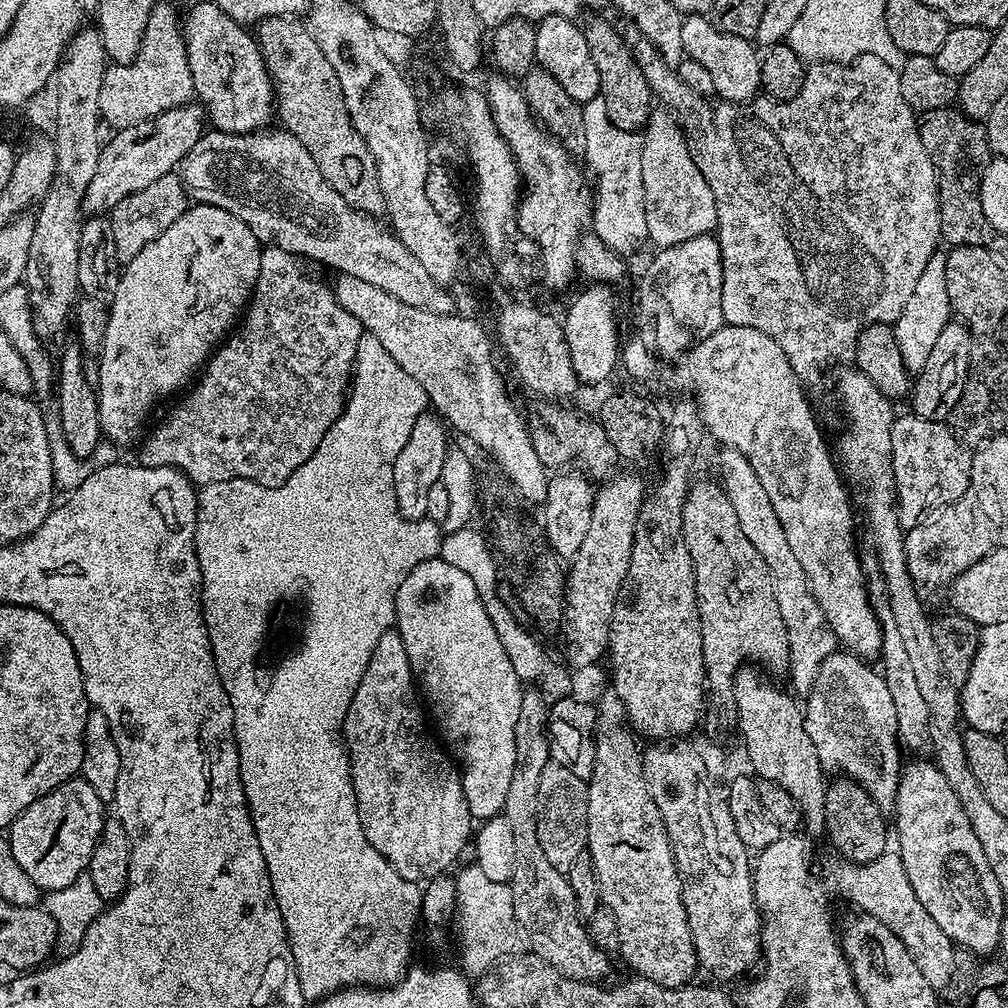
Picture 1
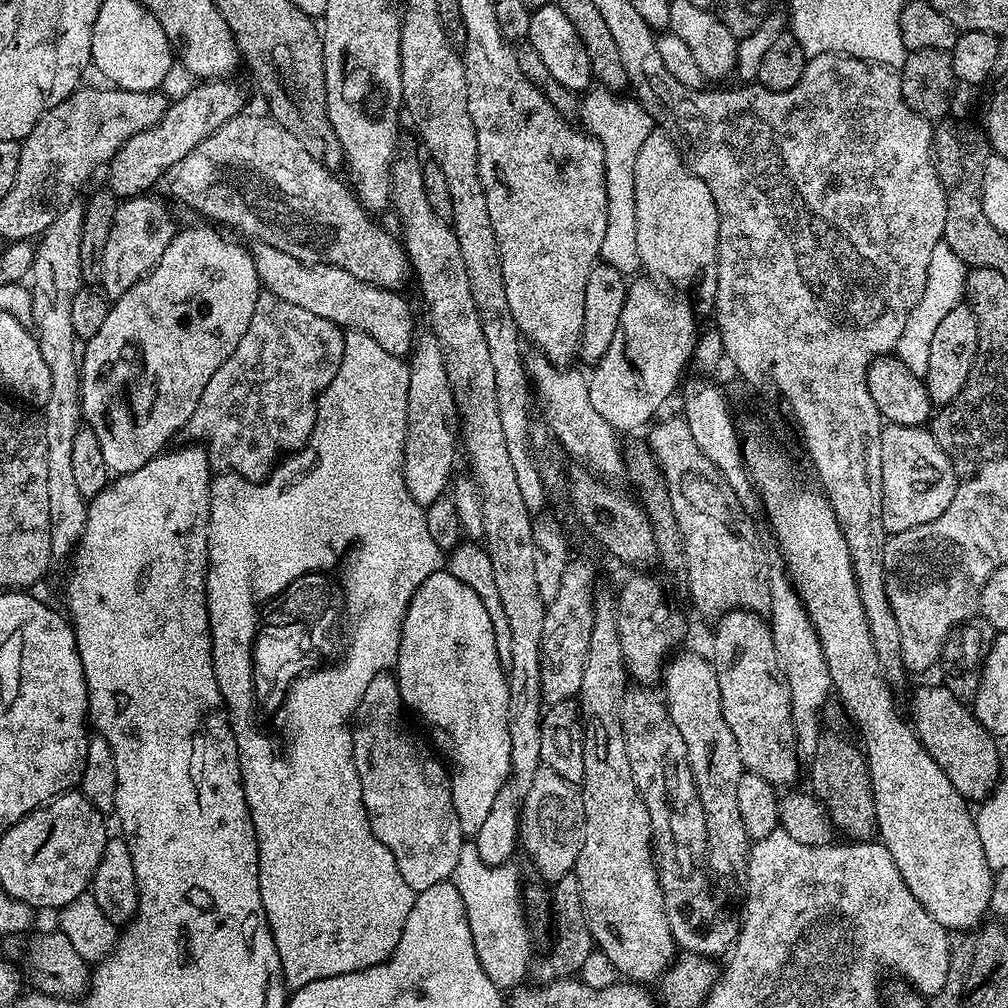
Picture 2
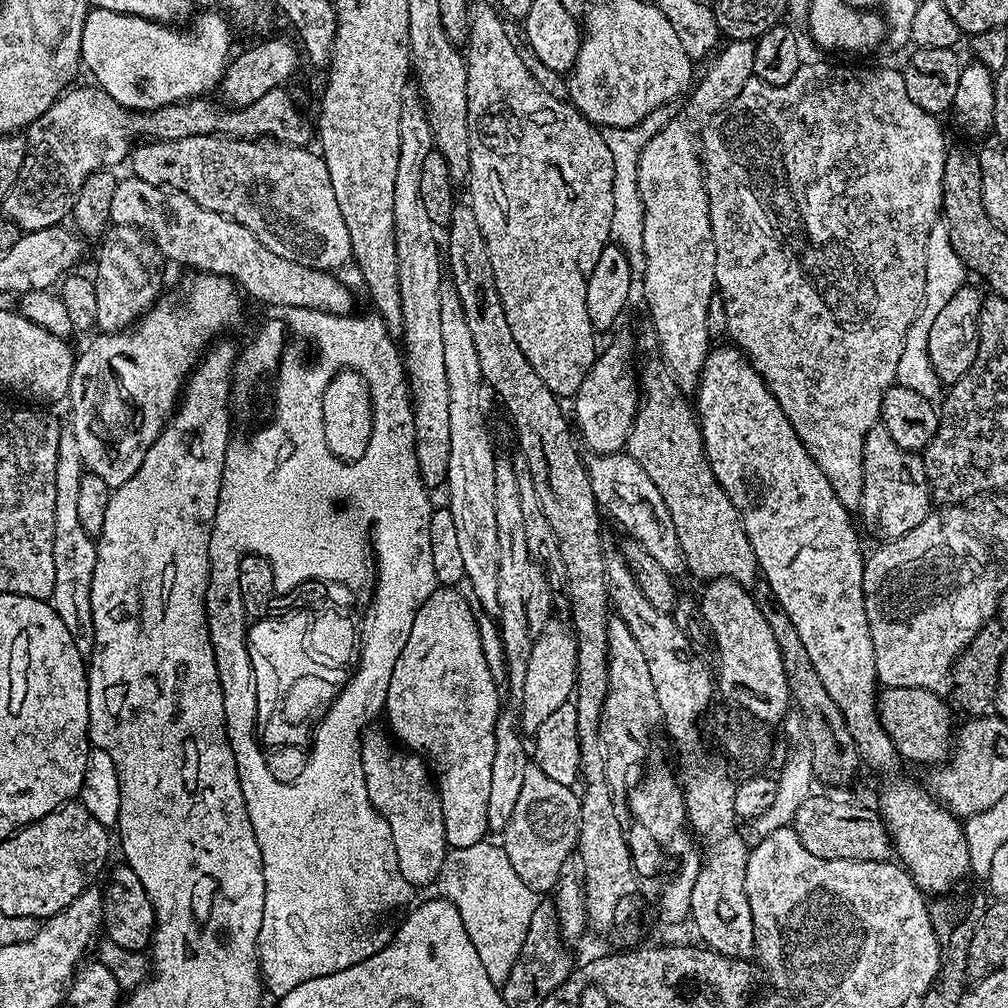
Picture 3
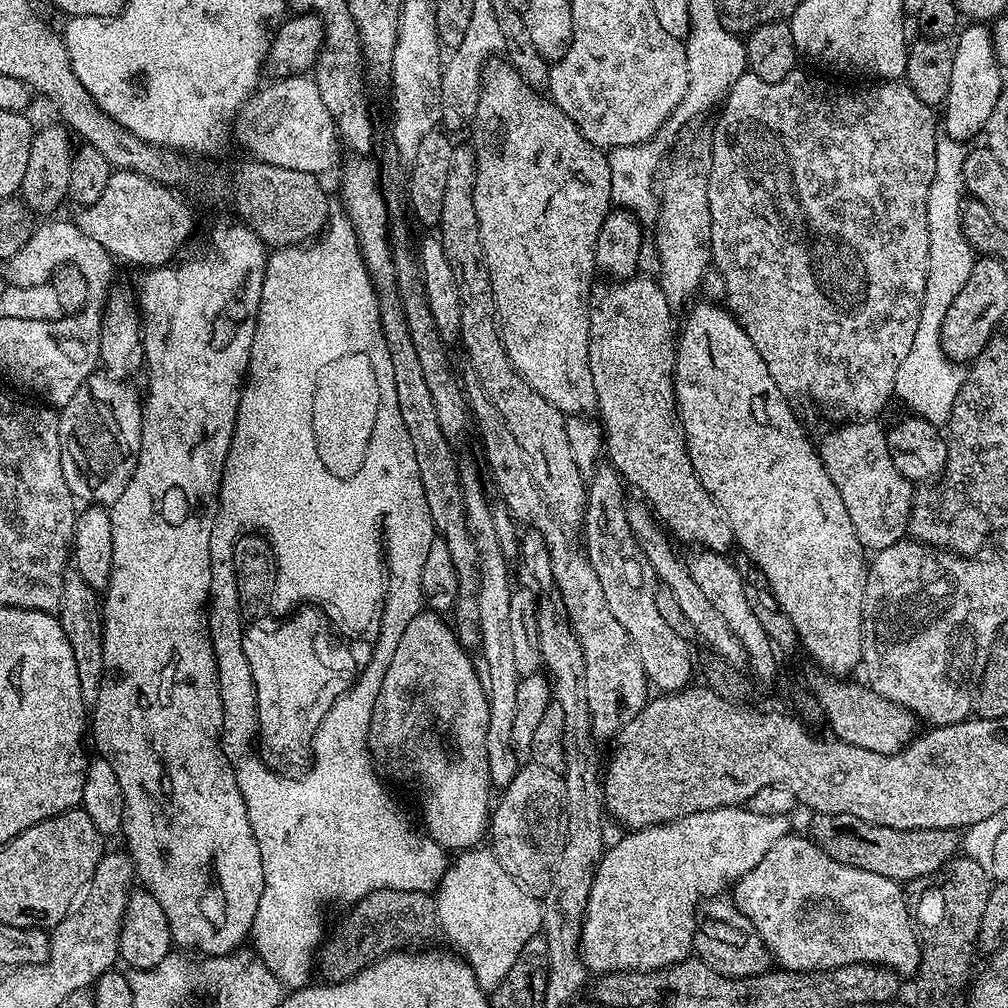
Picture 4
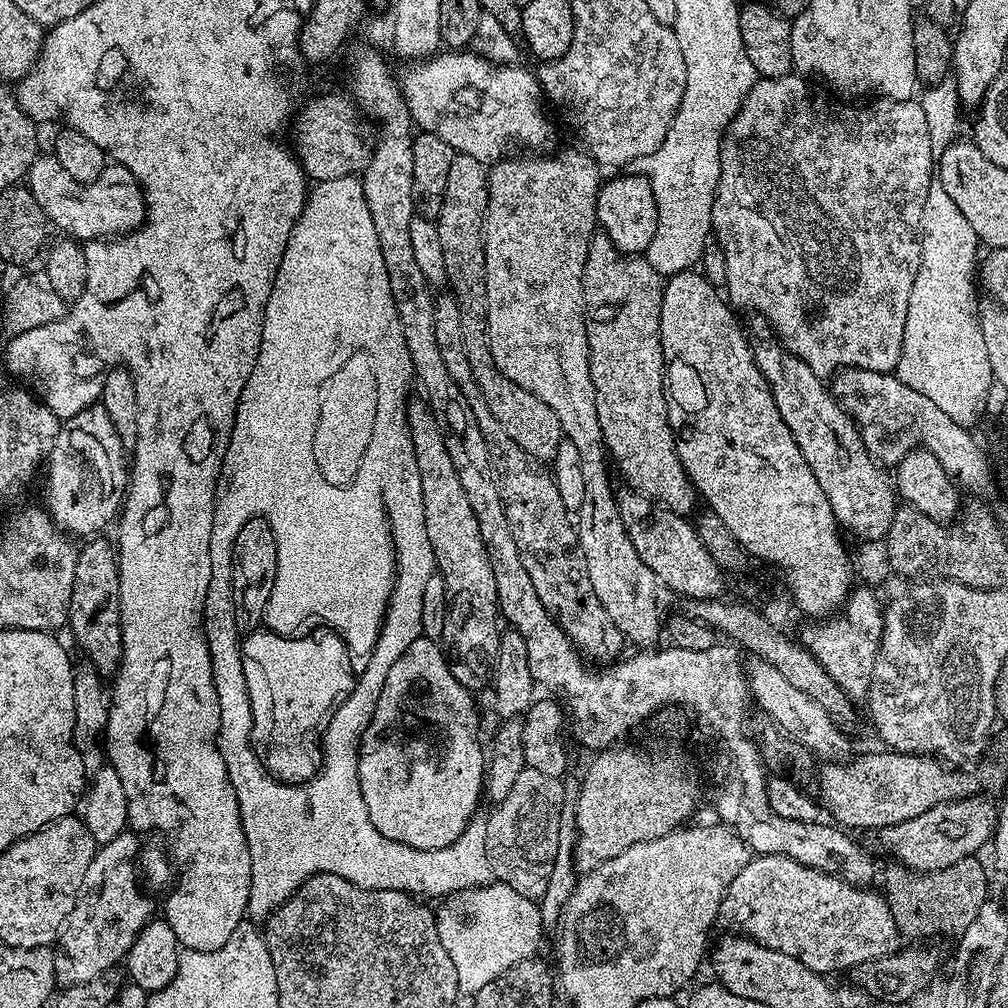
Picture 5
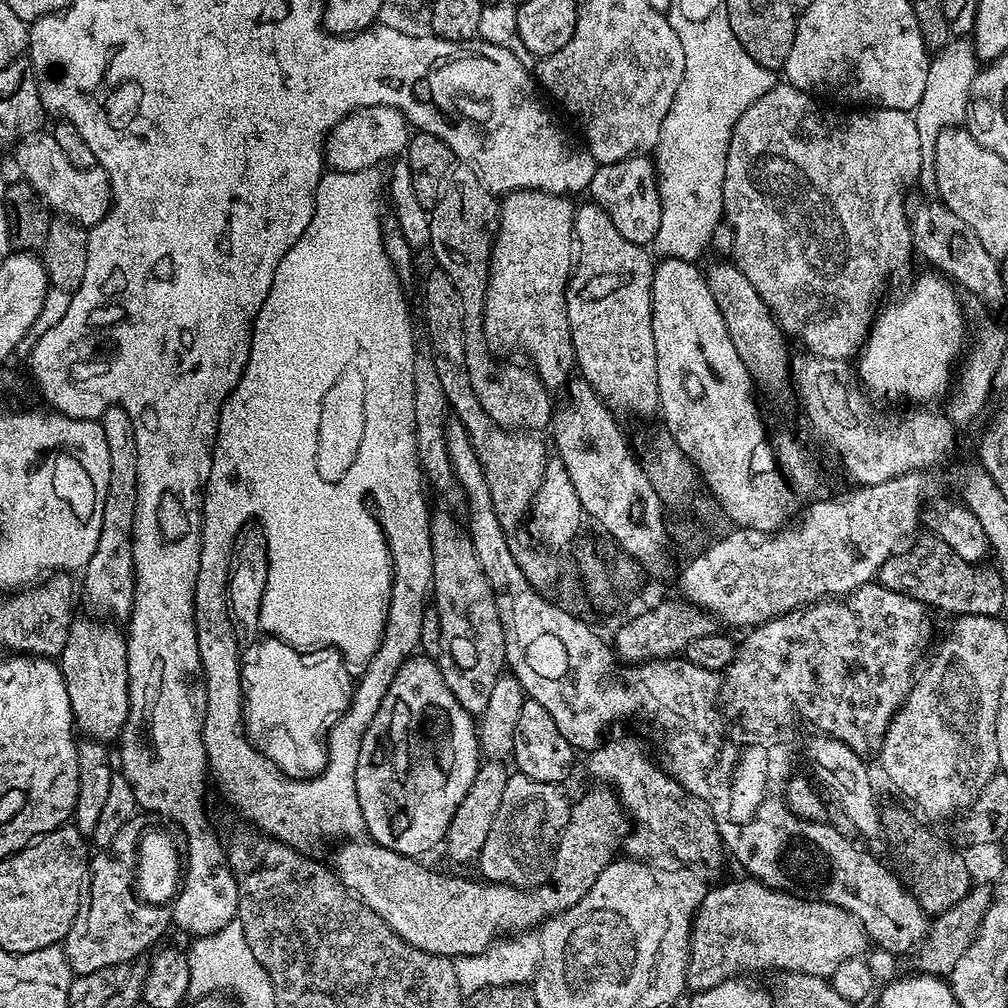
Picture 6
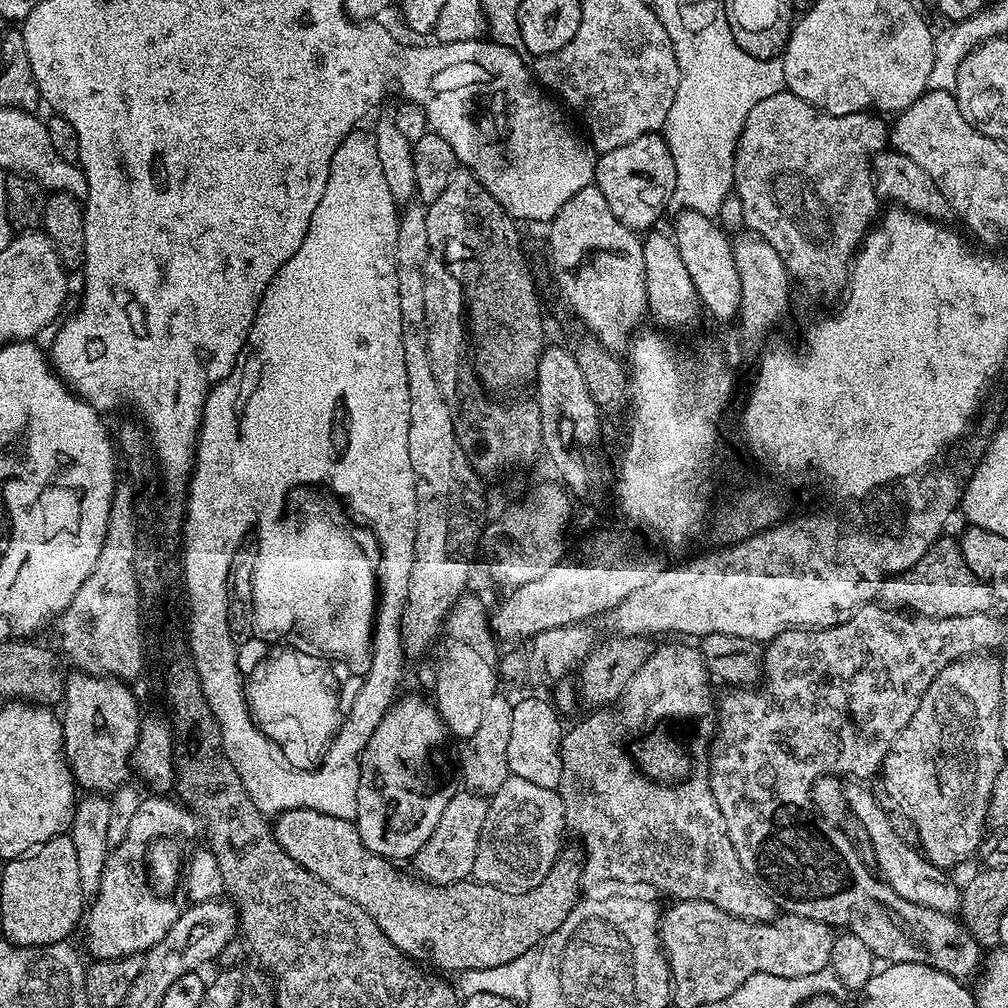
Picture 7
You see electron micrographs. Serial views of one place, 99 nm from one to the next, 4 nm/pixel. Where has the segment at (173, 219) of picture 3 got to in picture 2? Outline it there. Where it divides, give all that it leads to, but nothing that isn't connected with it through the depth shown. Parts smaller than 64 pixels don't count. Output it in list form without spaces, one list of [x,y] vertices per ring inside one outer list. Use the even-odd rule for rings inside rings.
[[[256,242],[250,251],[261,285],[282,298],[282,302],[302,306],[302,310],[310,310],[310,314],[318,314],[318,318],[326,318],[342,329],[366,334],[395,356],[404,358],[411,353],[418,327],[412,321],[411,306],[399,296],[399,291],[362,282],[338,266],[299,260],[282,250],[274,250],[274,246]]]

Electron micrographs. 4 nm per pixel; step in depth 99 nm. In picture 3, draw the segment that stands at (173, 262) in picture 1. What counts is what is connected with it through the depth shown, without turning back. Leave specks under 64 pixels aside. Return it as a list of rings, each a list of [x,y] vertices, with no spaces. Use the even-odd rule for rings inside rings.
[[[196,270],[191,273],[192,276],[184,284],[184,289],[180,292],[177,300],[167,300],[161,298],[136,321],[130,328],[124,329],[122,332],[105,332],[97,335],[97,340],[92,340],[84,348],[84,353],[75,357],[72,365],[72,377],[70,378],[70,386],[66,397],[66,405],[72,411],[72,424],[70,430],[74,434],[75,441],[78,442],[78,454],[81,455],[81,461],[87,471],[94,473],[98,478],[102,478],[102,482],[108,484],[108,476],[124,476],[124,484],[130,482],[130,478],[134,478],[134,474],[138,470],[138,466],[142,466],[142,458],[146,458],[146,450],[150,450],[150,446],[154,446],[154,442],[162,434],[164,425],[172,419],[173,412],[178,407],[178,401],[181,399],[185,383],[192,374],[193,368],[200,363],[205,352],[208,351],[210,345],[217,341],[227,328],[232,328],[240,320],[240,296],[237,285],[229,280],[226,276],[217,275],[215,272],[203,272]]]

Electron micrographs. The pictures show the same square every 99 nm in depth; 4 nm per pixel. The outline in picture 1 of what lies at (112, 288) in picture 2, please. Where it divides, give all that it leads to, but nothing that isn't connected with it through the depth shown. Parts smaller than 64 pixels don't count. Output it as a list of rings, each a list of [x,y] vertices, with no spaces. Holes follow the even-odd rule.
[[[176,174],[158,178],[158,182],[150,182],[146,190],[138,190],[138,194],[118,202],[118,206],[110,213],[112,219],[110,239],[117,257],[124,262],[134,259],[147,244],[158,238],[158,234],[166,230],[166,226],[174,226],[174,222],[182,218],[182,214],[189,206],[190,197],[188,191],[184,189],[184,181]]]

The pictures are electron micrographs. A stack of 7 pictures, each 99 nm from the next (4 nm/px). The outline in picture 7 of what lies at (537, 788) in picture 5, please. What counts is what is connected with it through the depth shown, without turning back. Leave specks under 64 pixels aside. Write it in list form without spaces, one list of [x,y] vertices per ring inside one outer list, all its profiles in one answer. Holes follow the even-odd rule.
[[[509,774],[506,782],[491,793],[486,826],[482,826],[471,879],[477,884],[517,892],[538,886],[542,878],[550,874],[556,857],[561,855],[560,839],[564,832],[566,836],[564,803],[559,791],[534,786],[534,782],[526,782],[526,778]]]

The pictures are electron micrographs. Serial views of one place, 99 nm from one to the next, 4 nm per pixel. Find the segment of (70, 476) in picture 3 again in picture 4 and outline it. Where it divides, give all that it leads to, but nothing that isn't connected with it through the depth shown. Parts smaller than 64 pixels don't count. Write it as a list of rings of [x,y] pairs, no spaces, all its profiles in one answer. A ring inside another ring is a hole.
[[[74,570],[64,573],[62,586],[62,602],[58,619],[62,630],[66,630],[66,639],[70,642],[70,651],[74,653],[74,663],[78,670],[78,687],[82,689],[85,705],[96,703],[100,684],[105,678],[106,669],[102,662],[102,642],[104,641],[104,622],[102,619],[102,604],[98,599],[97,589],[92,588]]]

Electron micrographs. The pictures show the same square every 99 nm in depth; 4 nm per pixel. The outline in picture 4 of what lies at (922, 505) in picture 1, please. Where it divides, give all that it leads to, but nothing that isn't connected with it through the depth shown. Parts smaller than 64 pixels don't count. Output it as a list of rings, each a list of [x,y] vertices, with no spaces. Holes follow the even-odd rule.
[[[856,418],[841,423],[844,424],[841,428],[830,429],[818,440],[826,474],[830,474],[830,482],[834,482],[838,494],[842,494],[846,514],[850,514],[850,522],[854,522],[854,534],[858,534],[860,543],[873,553],[905,539],[914,505],[913,481],[906,479],[898,466],[894,466],[888,449],[888,434],[880,422],[876,418]]]

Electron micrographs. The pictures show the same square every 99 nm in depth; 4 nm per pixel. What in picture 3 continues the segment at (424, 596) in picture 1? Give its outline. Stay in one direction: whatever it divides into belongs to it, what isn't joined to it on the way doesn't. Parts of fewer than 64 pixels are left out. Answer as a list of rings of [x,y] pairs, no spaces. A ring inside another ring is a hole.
[[[440,586],[422,602],[414,626],[410,626],[410,638],[406,638],[406,646],[402,646],[398,662],[394,662],[390,690],[382,709],[383,715],[388,715],[387,727],[391,735],[408,751],[426,758],[436,791],[440,793],[442,826],[446,826],[449,848],[474,846],[489,835],[486,805],[490,798],[490,772],[494,766],[494,730],[502,711],[500,692],[496,689],[498,682],[492,677],[486,640],[483,635],[480,637],[473,605],[468,605],[456,591],[455,587]]]

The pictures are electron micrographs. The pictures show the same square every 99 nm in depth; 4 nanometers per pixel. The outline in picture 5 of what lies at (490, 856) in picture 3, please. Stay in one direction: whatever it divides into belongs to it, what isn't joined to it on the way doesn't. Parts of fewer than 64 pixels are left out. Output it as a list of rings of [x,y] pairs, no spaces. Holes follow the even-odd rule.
[[[499,882],[483,884],[480,888],[466,888],[454,892],[443,901],[441,908],[435,909],[438,938],[442,938],[442,946],[446,946],[446,954],[454,961],[454,971],[458,973],[458,986],[461,993],[474,994],[486,986],[486,982],[494,982],[510,966],[518,966],[526,958],[537,955],[536,947],[540,944],[540,935],[546,932],[537,901],[522,898],[518,890]]]

